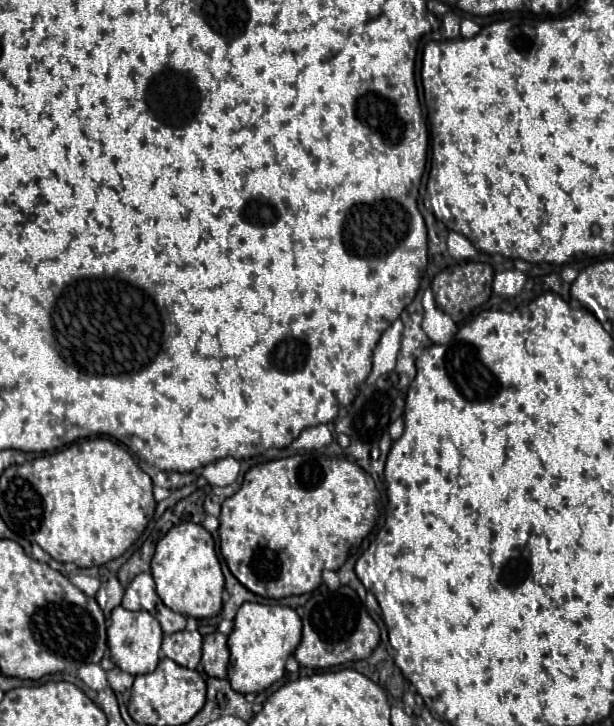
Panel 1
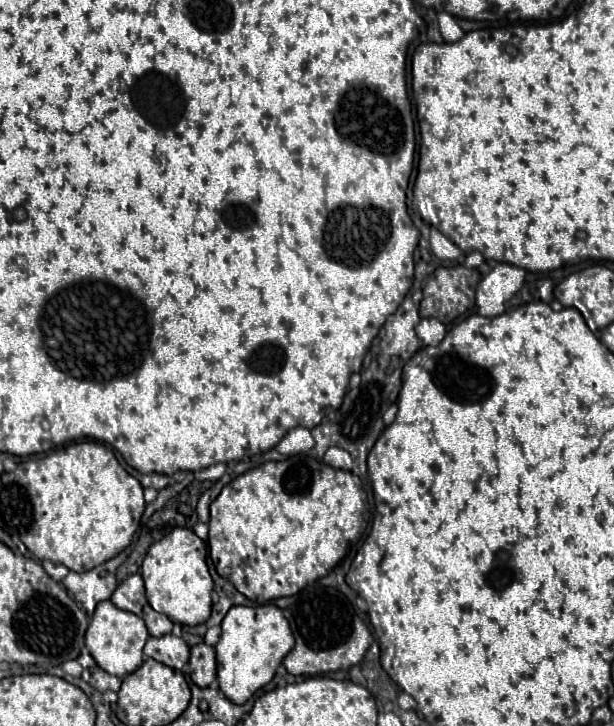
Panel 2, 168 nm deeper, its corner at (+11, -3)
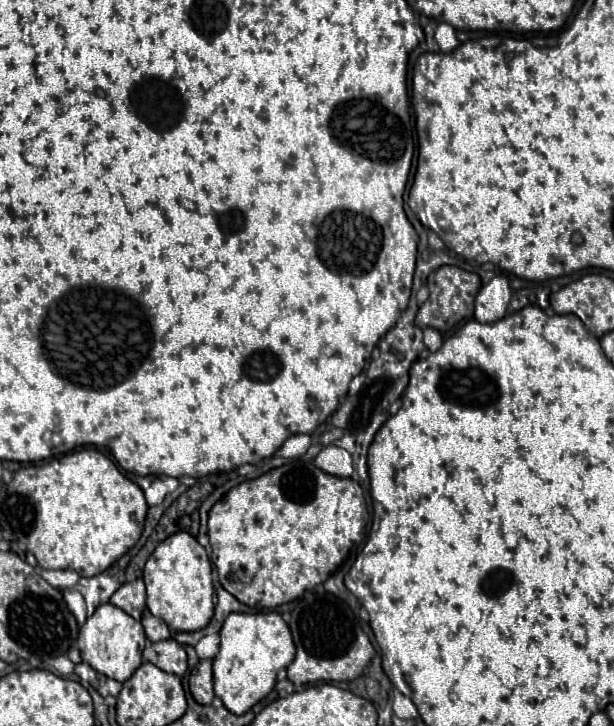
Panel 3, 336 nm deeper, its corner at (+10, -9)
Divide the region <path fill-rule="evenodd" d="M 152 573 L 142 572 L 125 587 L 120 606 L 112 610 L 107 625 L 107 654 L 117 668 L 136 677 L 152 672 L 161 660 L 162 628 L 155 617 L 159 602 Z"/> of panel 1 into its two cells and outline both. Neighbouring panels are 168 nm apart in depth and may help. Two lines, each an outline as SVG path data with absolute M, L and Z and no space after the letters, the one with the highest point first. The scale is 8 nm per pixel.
M142 572L125 587L121 605L126 610L147 610L150 614L155 615L156 603L159 600L152 573Z
M122 605L112 610L107 625L107 654L117 668L136 677L152 672L161 660L162 628L147 610L126 610Z

